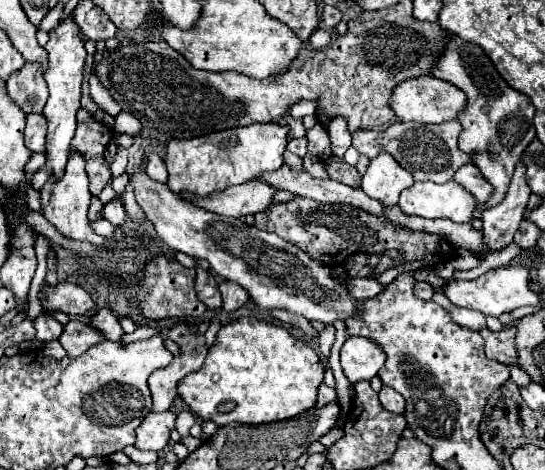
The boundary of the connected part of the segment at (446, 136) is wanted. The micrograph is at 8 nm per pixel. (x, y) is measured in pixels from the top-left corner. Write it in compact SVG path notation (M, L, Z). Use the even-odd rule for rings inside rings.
M446 121L442 125L424 125L424 123L394 123L384 131L358 129L352 135L352 145L366 157L374 159L380 151L390 153L404 169L408 169L416 181L434 181L446 183L454 173L464 165L472 163L472 157L458 149L458 135L462 127L458 121Z

